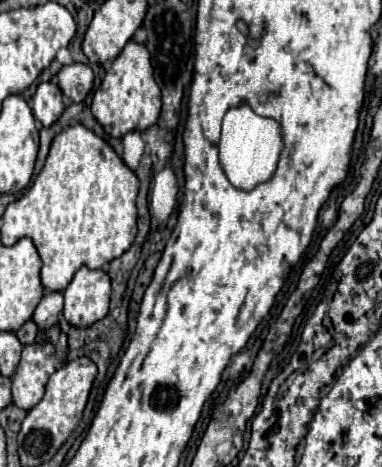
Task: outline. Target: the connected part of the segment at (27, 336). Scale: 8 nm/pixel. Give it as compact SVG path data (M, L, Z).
M28 320L28 322L26 322L26 324L16 332L16 336L18 336L18 340L20 340L20 344L22 344L22 346L28 346L28 344L34 344L36 332L38 332L36 324L34 324L32 320Z

